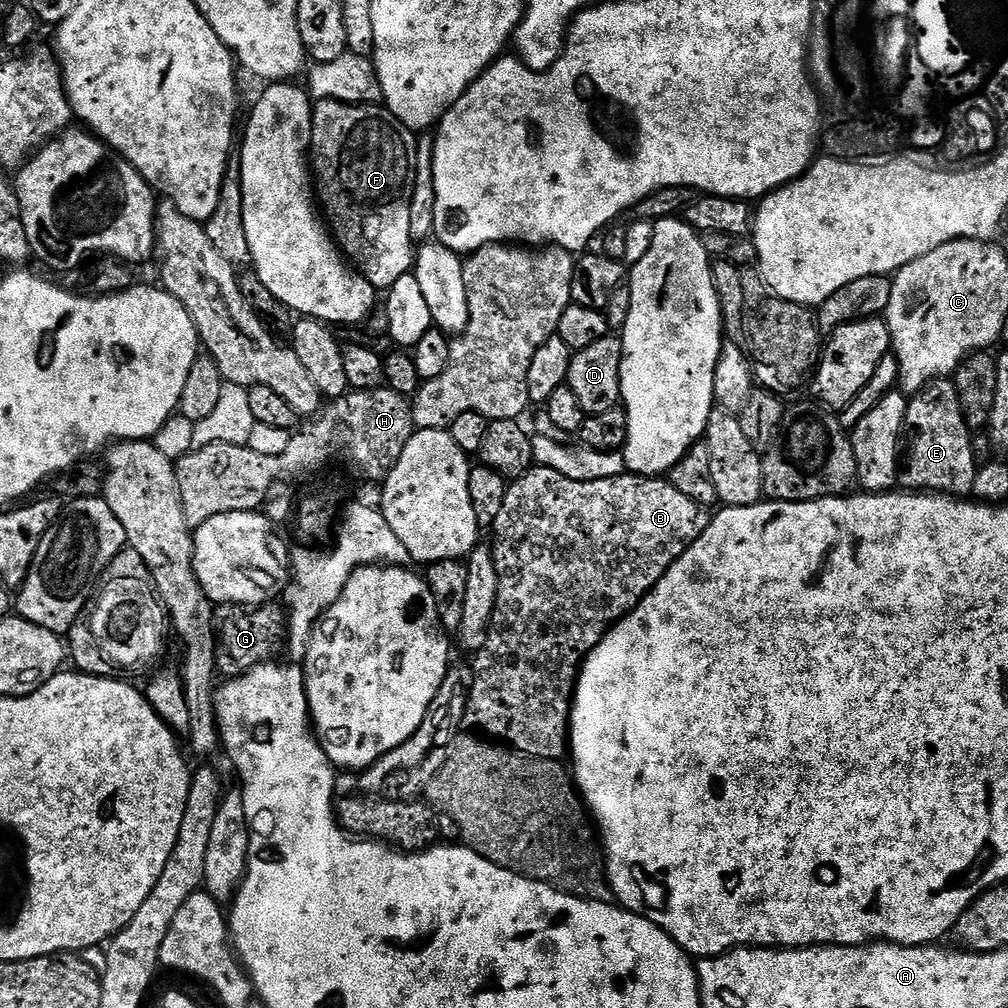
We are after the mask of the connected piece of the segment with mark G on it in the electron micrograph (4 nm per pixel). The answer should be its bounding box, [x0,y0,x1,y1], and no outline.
[215,602,289,678]

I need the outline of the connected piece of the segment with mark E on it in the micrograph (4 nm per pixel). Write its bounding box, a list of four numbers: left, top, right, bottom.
[898,379,977,498]

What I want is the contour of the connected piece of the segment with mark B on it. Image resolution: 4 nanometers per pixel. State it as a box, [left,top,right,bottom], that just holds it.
[464,466,710,761]

